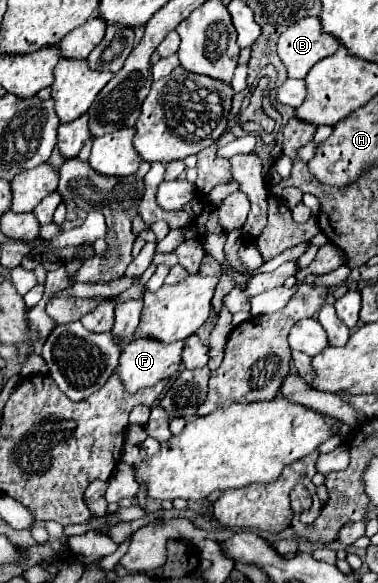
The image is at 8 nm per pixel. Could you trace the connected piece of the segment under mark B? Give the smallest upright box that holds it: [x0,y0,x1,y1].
[278,16,340,78]

